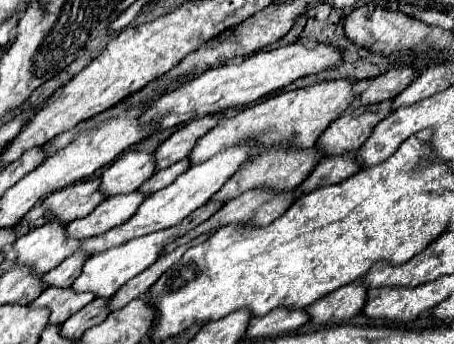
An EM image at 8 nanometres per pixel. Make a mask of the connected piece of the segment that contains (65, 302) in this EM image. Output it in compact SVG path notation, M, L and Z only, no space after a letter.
M47 288L35 298L29 306L31 308L49 308L49 324L63 324L67 318L77 314L83 306L93 300L91 292L77 294L71 288Z

